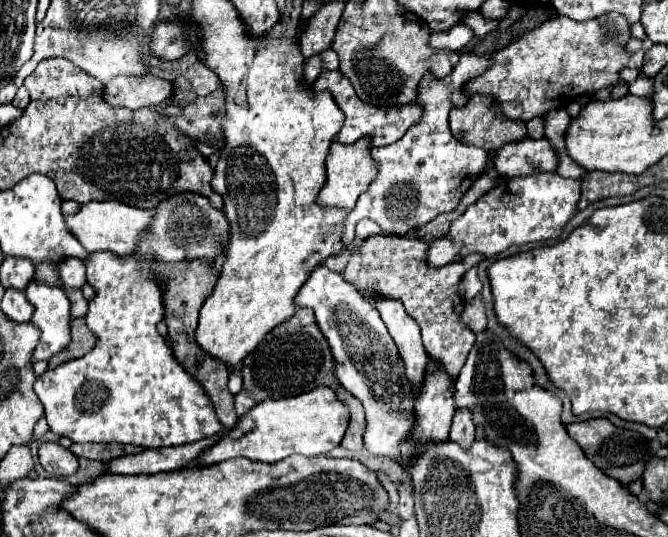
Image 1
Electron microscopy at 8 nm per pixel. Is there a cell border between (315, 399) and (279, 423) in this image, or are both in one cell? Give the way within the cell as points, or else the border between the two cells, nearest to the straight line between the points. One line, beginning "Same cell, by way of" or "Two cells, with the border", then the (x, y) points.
Same cell, by way of (296, 407)

